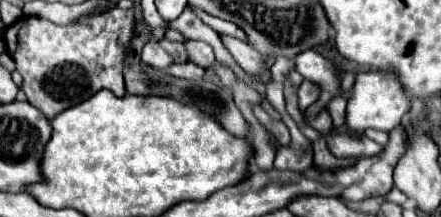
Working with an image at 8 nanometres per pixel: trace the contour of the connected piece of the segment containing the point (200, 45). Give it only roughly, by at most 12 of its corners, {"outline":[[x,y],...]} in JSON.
{"outline":[[185,41],[189,59],[207,69],[215,61],[205,41]]}

